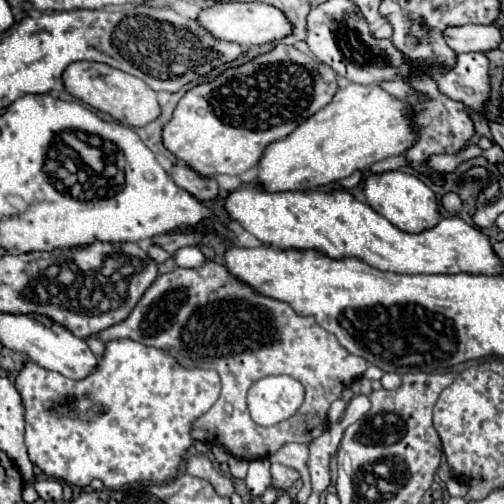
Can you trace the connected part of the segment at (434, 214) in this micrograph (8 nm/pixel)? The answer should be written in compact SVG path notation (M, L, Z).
M402 170L370 174L362 182L362 192L366 196L368 206L372 206L376 212L380 212L386 220L390 220L396 228L404 232L422 232L424 228L432 228L432 224L440 220L434 192L414 174Z

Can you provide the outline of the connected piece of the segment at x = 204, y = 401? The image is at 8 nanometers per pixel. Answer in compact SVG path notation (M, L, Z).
M122 338L122 340L110 340L106 342L104 346L104 354L98 358L98 364L94 368L92 374L88 374L86 378L82 380L72 380L72 378L66 378L54 370L46 370L42 366L38 366L36 362L28 360L22 364L16 380L14 380L14 386L22 398L22 404L24 404L24 420L26 420L26 436L24 436L24 442L26 442L26 448L28 448L28 456L30 456L30 462L34 466L38 466L46 476L54 478L54 480L64 480L66 484L70 486L88 486L94 478L102 480L102 484L106 488L112 488L112 490L118 490L126 484L132 484L132 482L138 482L138 480L146 480L146 482L156 482L156 484L162 484L162 482L168 482L170 478L174 478L178 474L178 468L182 464L182 458L186 454L186 450L192 446L192 424L202 416L206 414L212 404L218 400L220 396L220 376L216 370L206 370L206 368L184 368L170 352L166 350L160 350L160 348L154 348L154 346L146 346L146 344L140 344L132 338Z

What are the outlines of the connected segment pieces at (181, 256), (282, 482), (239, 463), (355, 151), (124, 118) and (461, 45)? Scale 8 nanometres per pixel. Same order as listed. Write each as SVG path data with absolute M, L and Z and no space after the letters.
M196 246L180 248L180 252L174 254L174 260L176 260L176 266L182 266L182 268L196 268L196 266L206 262L202 250L196 248Z
M272 464L270 474L272 474L272 486L274 486L276 490L284 490L284 488L286 488L288 466L284 466L284 464Z
M230 456L228 464L230 464L230 472L232 472L234 476L238 476L238 478L244 478L244 476L246 476L246 470L248 470L248 462L246 462L244 458L236 458L236 456Z
M348 84L346 88L338 90L334 100L318 110L312 118L302 122L290 136L284 140L272 142L262 160L258 170L258 184L264 184L268 192L284 192L284 190L312 190L330 182L338 182L350 176L356 170L368 170L374 162L404 154L414 146L418 140L418 126L414 122L412 104L390 96L380 86L362 86L362 84Z
M72 62L64 72L62 72L62 82L64 82L64 90L72 96L76 96L78 100L86 102L88 106L100 110L100 112L108 112L110 116L114 116L118 122L126 124L126 126L146 126L152 120L156 120L156 116L160 114L160 106L156 100L156 92L144 84L144 80L126 74L118 68L112 68L108 64L100 64L100 62Z
M464 24L464 26L448 26L442 32L446 44L456 52L488 52L500 46L502 34L496 26L480 26L480 24Z

